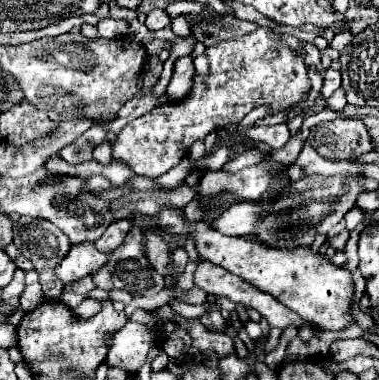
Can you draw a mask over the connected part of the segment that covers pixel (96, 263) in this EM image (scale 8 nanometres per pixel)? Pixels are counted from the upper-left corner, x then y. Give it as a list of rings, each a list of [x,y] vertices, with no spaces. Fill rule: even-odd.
[[[95,243],[73,245],[69,255],[59,263],[57,277],[63,283],[73,283],[81,277],[97,273],[105,265],[105,261],[109,261],[109,259],[111,259],[111,253],[97,251]]]

